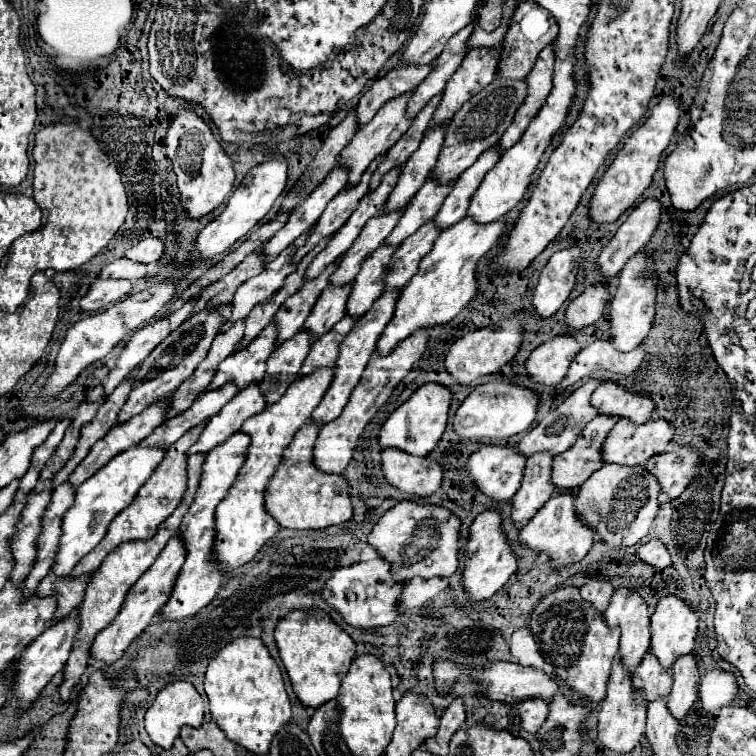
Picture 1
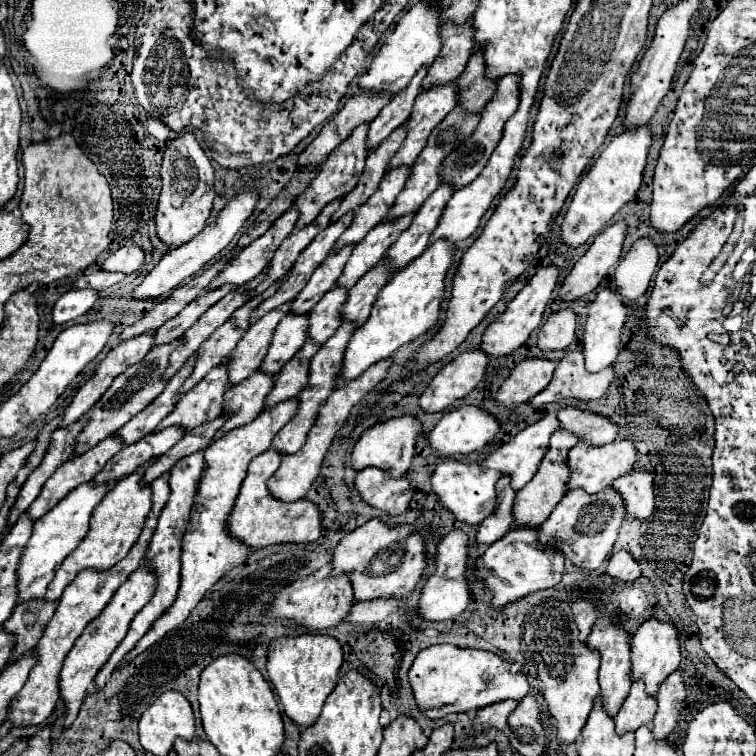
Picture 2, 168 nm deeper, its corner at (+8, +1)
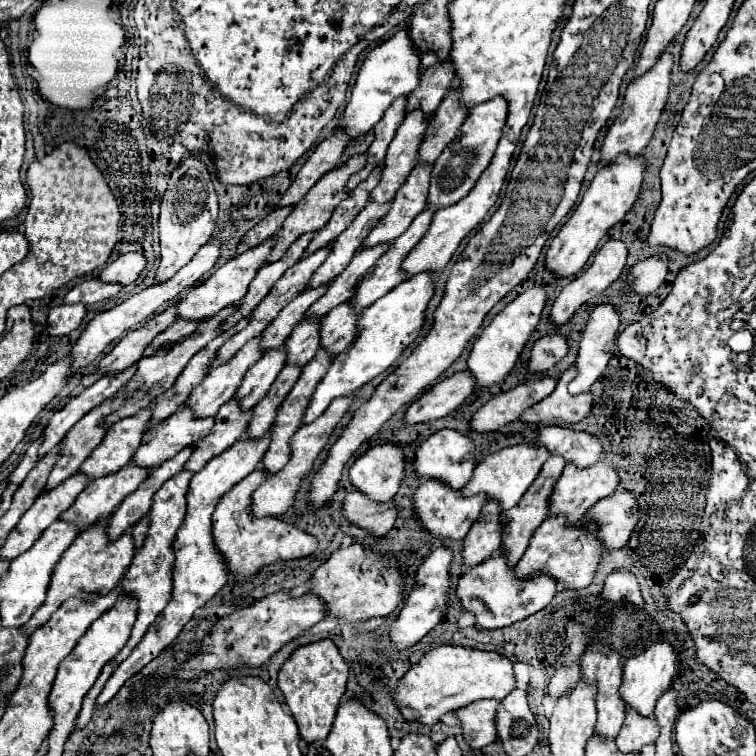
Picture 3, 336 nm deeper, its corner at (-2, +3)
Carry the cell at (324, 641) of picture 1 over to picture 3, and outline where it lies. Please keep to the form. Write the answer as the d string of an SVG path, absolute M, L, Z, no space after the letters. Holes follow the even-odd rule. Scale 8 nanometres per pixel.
M326 638L318 640L306 646L298 646L290 658L282 664L278 674L278 686L284 694L284 700L290 708L290 714L298 722L300 736L306 742L324 740L332 728L338 704L346 692L346 680L348 680L350 666L342 658L338 646Z

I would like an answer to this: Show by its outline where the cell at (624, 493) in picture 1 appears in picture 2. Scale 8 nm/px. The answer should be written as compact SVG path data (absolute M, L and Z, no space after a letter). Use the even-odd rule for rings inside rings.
M606 488L600 494L584 494L584 490L570 490L558 506L552 510L548 520L540 526L536 540L544 546L558 548L566 560L572 562L574 568L580 570L596 570L610 554L620 524L624 522L624 506L620 502L620 496Z

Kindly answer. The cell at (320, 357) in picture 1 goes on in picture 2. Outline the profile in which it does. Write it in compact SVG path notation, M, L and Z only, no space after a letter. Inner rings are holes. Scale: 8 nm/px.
M306 342L298 352L296 356L284 364L282 372L276 376L276 384L274 388L270 390L268 398L266 398L266 404L264 408L274 408L276 404L284 402L284 400L290 400L294 398L296 394L300 394L300 390L304 388L304 382L306 382L306 376L308 376L308 362L312 358L312 354L316 354L320 346L312 344L312 342Z

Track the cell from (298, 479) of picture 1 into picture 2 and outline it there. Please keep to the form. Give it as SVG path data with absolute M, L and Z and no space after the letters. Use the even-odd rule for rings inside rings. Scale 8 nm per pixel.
M266 450L264 454L256 456L248 466L248 476L244 478L238 498L232 506L232 512L228 516L228 532L238 542L246 544L250 550L260 550L274 544L310 544L320 538L320 522L322 514L316 508L316 504L308 500L296 500L296 502L280 502L272 496L268 496L266 482L276 472L278 464L282 460L282 454L276 450Z

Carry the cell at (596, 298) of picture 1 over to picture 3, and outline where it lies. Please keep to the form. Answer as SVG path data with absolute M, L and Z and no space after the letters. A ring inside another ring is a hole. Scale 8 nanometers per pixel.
M554 332L550 336L542 336L534 342L532 358L530 358L530 372L546 372L554 364L558 364L568 354L568 336L562 332Z

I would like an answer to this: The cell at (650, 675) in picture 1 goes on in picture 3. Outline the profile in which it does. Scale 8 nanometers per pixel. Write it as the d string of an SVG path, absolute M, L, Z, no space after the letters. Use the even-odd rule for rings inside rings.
M634 708L628 710L620 734L616 736L616 746L620 752L640 752L648 742L656 742L658 722L654 716L638 716Z

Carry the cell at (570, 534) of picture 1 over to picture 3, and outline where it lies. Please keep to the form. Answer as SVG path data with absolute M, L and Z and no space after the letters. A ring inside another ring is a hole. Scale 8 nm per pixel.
M498 554L494 558L484 560L476 568L466 568L466 572L460 576L456 592L462 600L462 608L476 614L476 628L494 630L510 626L546 608L556 596L558 584L554 584L554 580L550 580L548 576L534 576L534 580L518 580L518 576L514 576L514 568L516 566L510 566L504 554Z

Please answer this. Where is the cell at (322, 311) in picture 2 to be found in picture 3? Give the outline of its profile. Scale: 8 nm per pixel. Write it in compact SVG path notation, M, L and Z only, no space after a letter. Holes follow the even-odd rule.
M310 316L310 320L302 320L290 338L286 340L286 352L288 352L288 362L286 364L298 364L306 366L316 352L320 350L320 340L318 340L318 328L322 326L322 318Z

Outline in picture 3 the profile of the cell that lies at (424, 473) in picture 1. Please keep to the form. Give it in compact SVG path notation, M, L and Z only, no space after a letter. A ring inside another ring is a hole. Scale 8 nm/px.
M352 490L344 498L344 516L366 530L370 530L374 536L384 536L392 530L396 518L398 518L398 506L394 500L390 504L374 504L368 496L362 496L358 490Z

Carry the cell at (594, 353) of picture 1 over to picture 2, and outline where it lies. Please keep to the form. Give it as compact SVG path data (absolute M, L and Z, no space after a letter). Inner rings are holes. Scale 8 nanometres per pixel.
M568 350L554 370L552 382L530 400L530 406L544 410L546 404L560 404L564 400L594 400L600 398L614 378L614 368L608 366L598 374L584 370L584 356L580 350Z

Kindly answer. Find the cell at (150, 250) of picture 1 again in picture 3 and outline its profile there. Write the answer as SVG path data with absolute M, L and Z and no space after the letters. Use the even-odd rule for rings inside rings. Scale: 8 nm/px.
M128 252L118 256L108 266L104 266L98 278L104 282L118 282L126 286L126 284L132 284L140 276L144 266L146 266L146 258L140 252Z

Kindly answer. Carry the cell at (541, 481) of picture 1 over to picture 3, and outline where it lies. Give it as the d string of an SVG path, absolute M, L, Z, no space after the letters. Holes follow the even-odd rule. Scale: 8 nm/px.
M488 500L488 504L482 508L478 522L464 538L464 562L468 566L476 566L502 550L504 524L500 516L502 508L498 508L494 500Z

